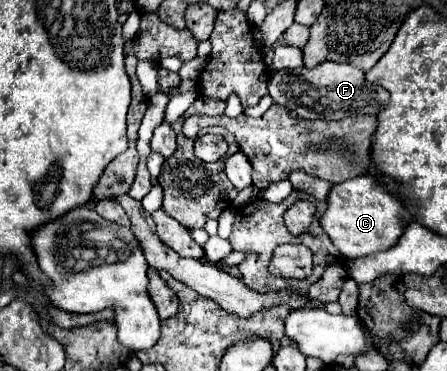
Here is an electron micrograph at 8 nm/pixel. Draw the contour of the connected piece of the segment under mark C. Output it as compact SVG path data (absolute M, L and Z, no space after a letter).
M357 176L335 184L329 198L329 208L321 218L323 230L345 258L359 258L393 248L407 228L407 222L411 222L409 210L403 208L403 204L373 176Z

